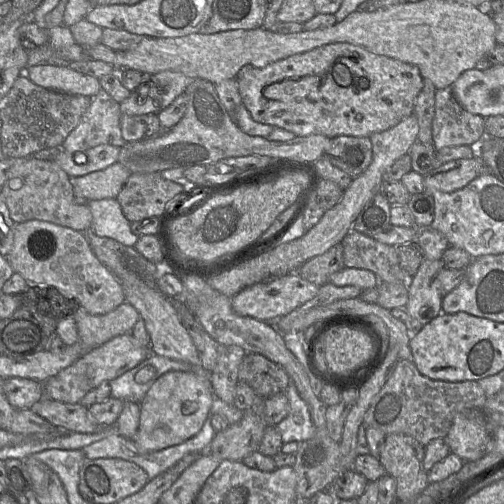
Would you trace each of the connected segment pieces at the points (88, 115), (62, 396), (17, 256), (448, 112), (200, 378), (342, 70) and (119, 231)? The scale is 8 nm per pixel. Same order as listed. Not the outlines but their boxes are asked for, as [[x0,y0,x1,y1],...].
[[61,89,127,154],[42,333,150,403],[7,220,125,315],[432,88,485,151],[131,367,215,452],[235,43,423,138],[88,199,138,247]]

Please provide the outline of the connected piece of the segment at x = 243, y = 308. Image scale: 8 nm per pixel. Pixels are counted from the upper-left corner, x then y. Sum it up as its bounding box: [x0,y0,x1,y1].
[231,272,319,322]

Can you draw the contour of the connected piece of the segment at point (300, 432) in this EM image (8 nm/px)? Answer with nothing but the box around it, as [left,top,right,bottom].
[275,383,316,443]

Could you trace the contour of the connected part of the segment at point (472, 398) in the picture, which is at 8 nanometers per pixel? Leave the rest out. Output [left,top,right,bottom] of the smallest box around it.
[362,359,487,447]

